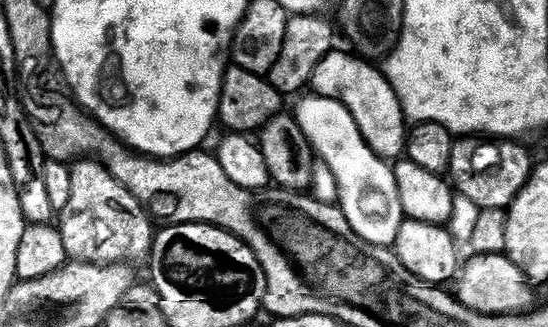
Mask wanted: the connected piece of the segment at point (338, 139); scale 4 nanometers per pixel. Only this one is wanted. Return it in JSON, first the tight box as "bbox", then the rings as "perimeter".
{"bbox":[295,97,407,247],"perimeter":[[[310,97],[298,104],[295,117],[314,155],[325,162],[335,176],[341,210],[347,216],[351,228],[355,228],[363,240],[392,247],[399,236],[399,228],[407,221],[399,188],[396,186],[394,167],[368,146],[359,124],[340,99]]]}

